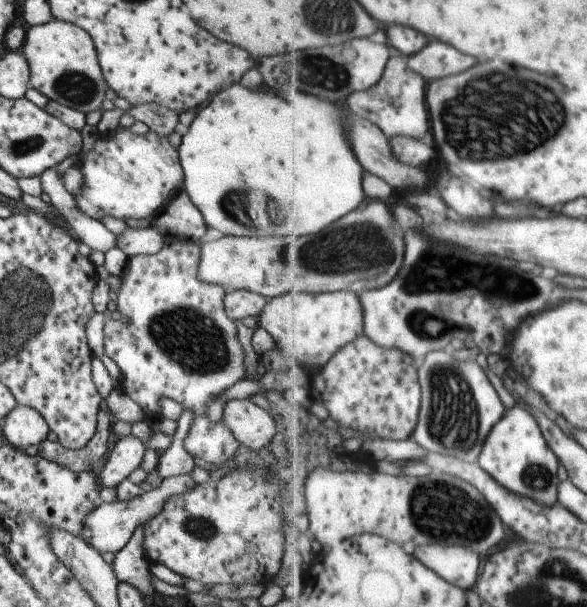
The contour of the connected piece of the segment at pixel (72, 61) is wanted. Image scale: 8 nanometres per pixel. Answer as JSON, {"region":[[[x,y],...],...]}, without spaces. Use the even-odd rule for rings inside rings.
{"region":[[[49,18],[49,22],[29,26],[17,52],[29,68],[28,87],[46,98],[81,112],[83,115],[101,109],[108,89],[101,77],[93,42],[85,30],[73,24]]]}

